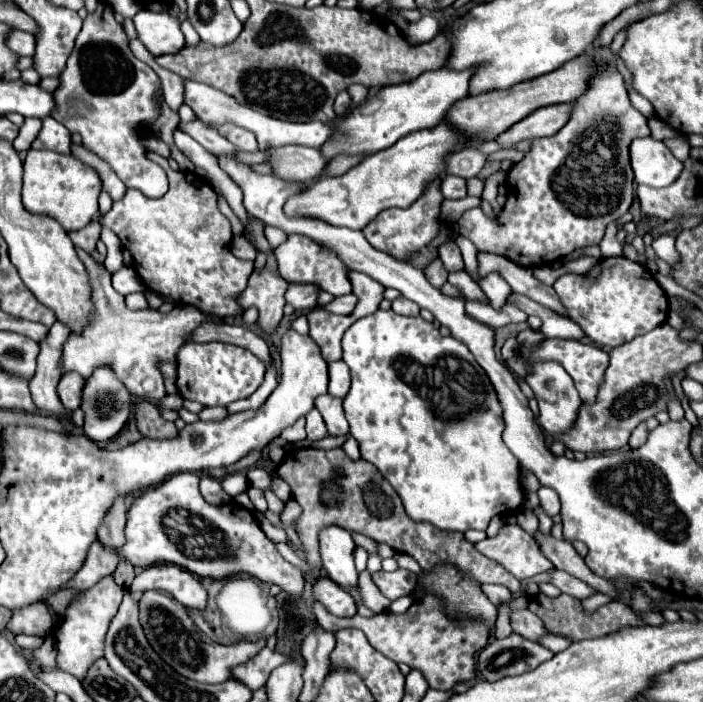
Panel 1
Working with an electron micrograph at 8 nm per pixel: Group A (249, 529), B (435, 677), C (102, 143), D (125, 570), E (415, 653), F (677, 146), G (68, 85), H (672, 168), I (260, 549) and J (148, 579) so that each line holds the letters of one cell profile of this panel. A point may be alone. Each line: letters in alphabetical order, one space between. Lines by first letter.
A I
B E
C G
D
F
H
J

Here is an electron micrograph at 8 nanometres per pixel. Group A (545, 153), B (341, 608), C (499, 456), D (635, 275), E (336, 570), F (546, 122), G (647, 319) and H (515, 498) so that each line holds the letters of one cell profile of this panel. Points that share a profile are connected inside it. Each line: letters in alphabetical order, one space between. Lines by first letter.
A
B
C H
D G
E
F

